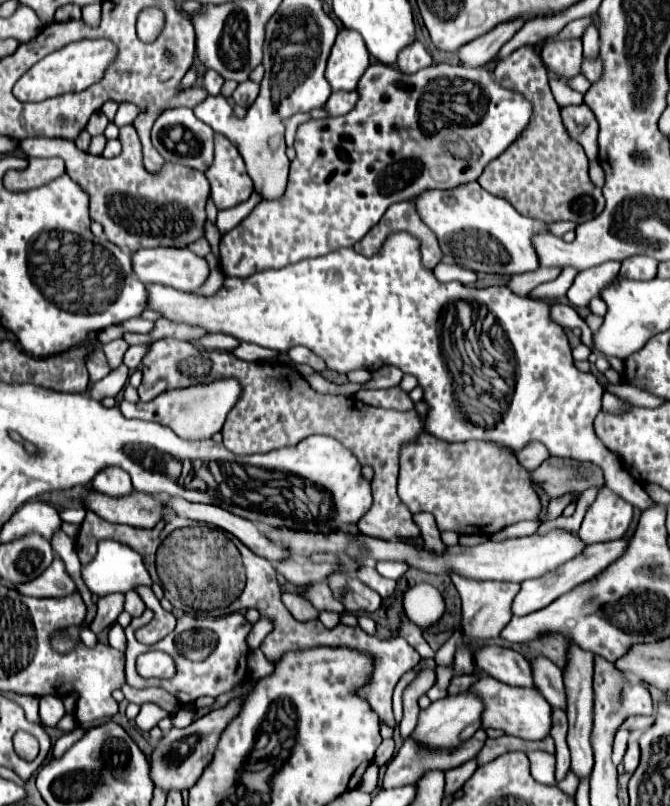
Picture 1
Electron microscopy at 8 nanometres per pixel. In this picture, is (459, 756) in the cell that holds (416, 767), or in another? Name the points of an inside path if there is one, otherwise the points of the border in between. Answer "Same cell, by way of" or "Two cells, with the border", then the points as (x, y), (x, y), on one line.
Same cell, by way of (437, 761)

